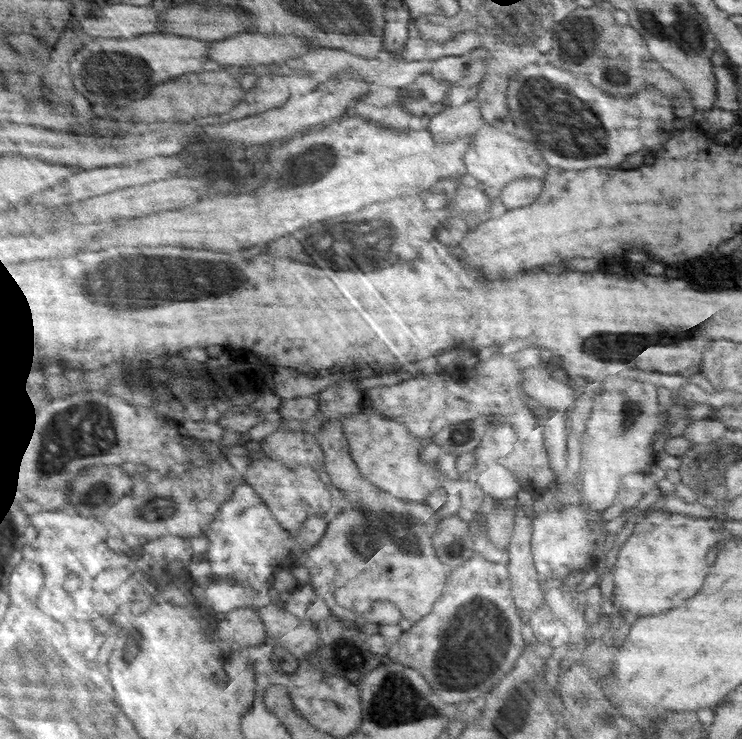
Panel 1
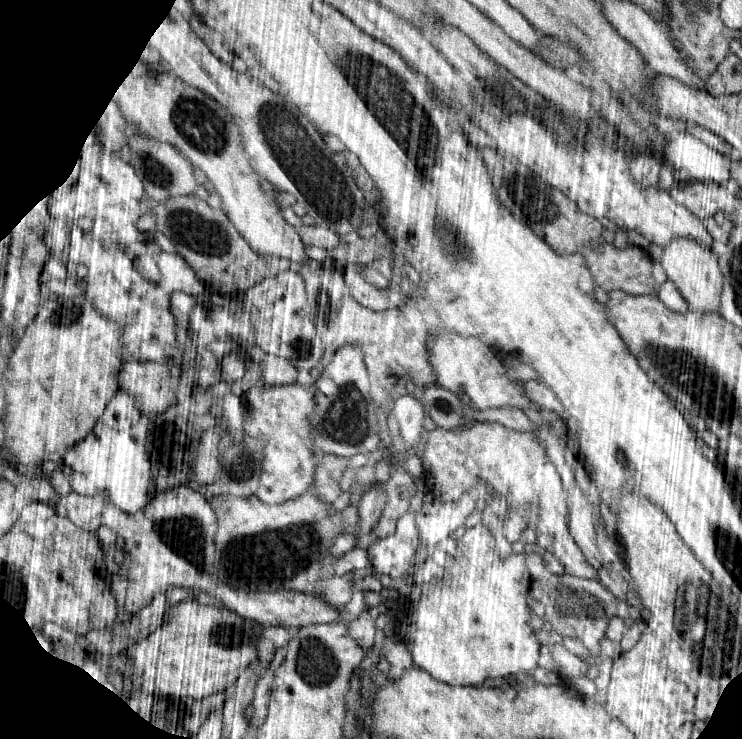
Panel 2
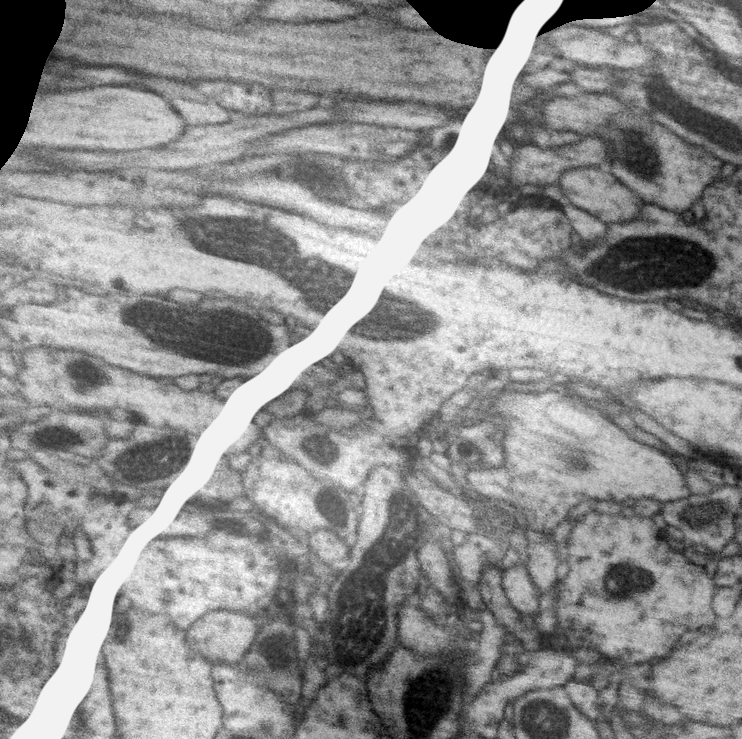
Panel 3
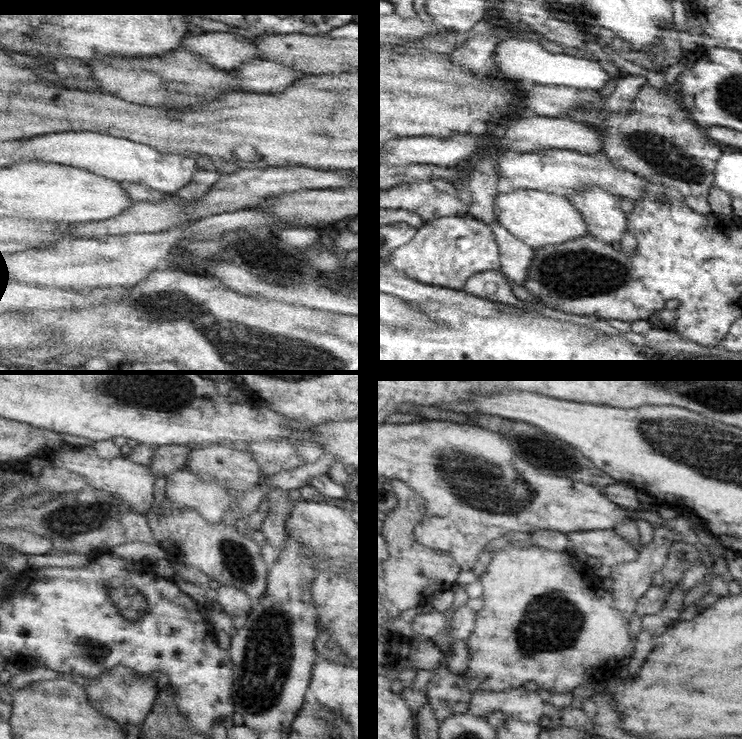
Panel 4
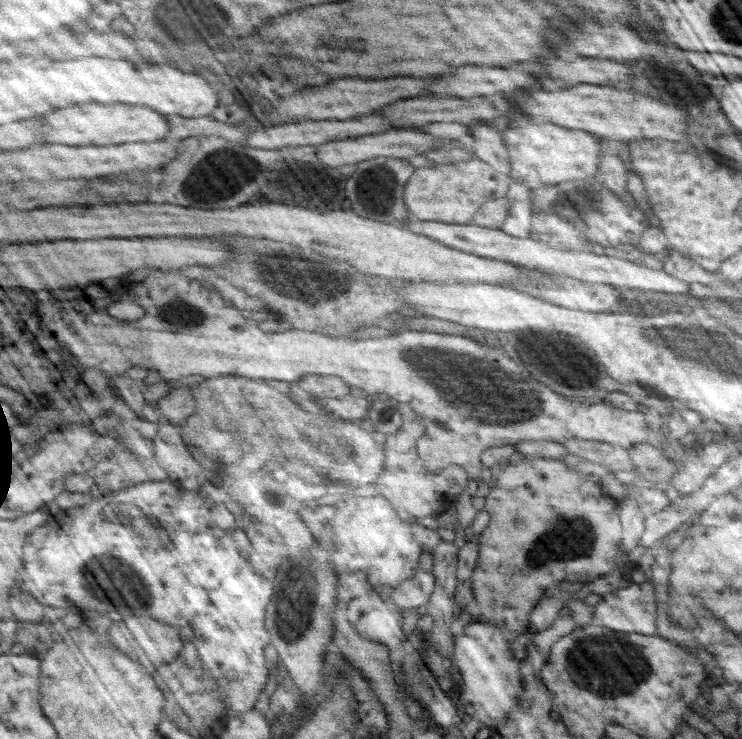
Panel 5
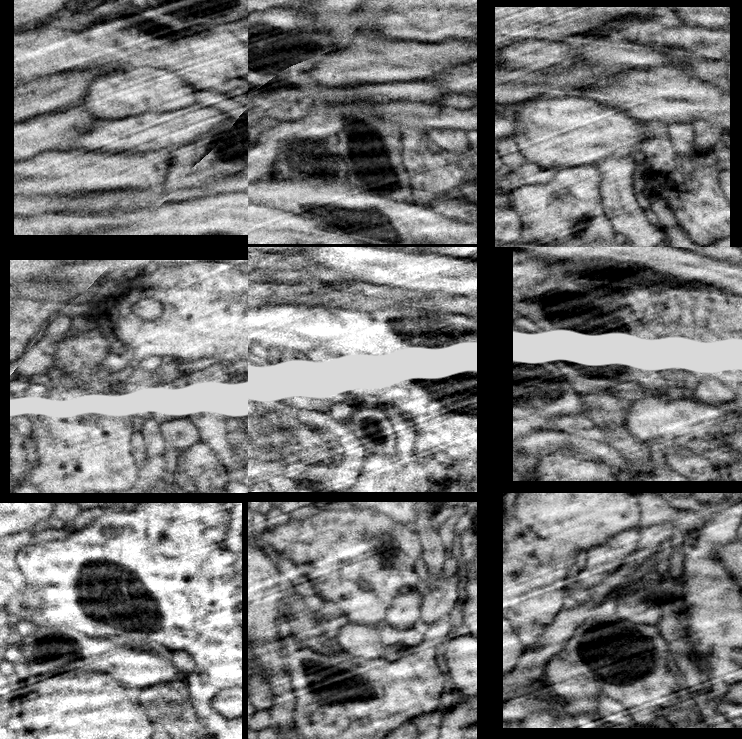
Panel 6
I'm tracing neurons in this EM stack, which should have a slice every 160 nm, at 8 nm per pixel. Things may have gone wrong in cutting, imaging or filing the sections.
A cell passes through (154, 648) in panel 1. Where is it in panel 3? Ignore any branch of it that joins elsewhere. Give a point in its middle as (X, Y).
(166, 703)

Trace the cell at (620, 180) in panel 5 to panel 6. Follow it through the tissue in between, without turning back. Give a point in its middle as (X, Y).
(620, 201)

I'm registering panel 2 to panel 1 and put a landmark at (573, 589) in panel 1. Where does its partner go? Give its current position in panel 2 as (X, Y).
(389, 589)

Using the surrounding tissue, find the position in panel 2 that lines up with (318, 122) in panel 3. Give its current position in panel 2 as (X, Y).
(541, 88)

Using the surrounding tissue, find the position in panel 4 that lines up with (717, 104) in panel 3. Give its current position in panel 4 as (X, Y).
(635, 116)

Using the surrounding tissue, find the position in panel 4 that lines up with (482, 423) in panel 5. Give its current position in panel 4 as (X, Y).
(472, 510)

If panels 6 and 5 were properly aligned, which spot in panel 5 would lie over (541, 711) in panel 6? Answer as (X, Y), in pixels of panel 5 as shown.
(523, 718)

